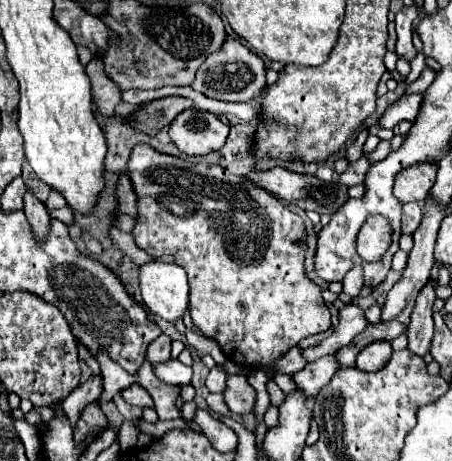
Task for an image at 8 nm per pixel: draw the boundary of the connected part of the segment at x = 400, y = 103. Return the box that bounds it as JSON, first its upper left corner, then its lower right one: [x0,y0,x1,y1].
[380,95,422,129]

